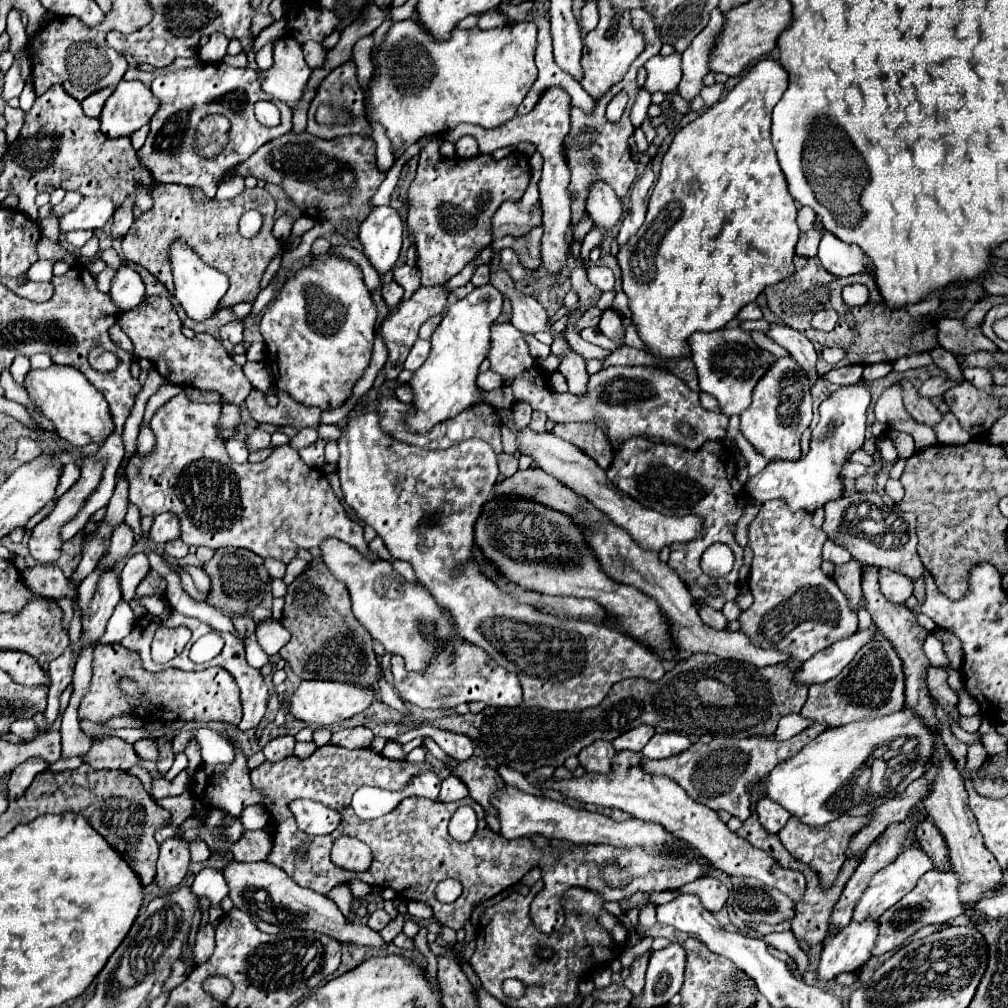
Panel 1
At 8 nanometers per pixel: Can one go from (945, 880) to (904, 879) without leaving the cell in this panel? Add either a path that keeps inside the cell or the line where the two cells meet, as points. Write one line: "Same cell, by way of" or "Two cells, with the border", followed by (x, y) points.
Two cells, with the border (877, 920), (884, 914), (884, 911), (890, 909), (892, 905), (898, 903), (902, 897), (905, 897), (912, 891), (924, 873), (935, 868)

